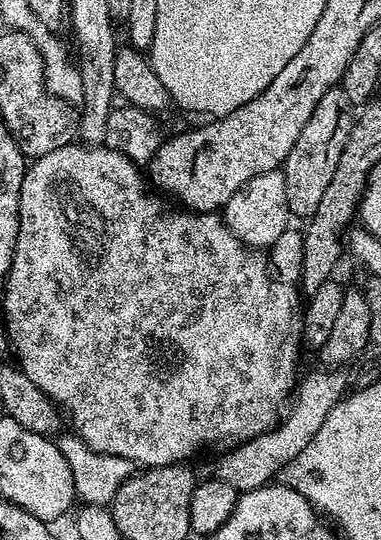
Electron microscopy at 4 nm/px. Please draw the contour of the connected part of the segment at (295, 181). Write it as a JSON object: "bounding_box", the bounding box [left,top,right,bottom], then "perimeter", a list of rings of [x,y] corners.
{"bounding_box":[281,87,353,218],"perimeter":[[[342,87],[331,88],[321,102],[317,102],[317,110],[313,110],[309,122],[305,122],[281,169],[285,178],[285,198],[292,217],[310,218],[317,206],[321,206],[321,197],[333,178],[333,170],[337,170],[337,162],[341,162],[341,150],[345,150],[352,123],[353,105],[348,102],[347,95]]]}

